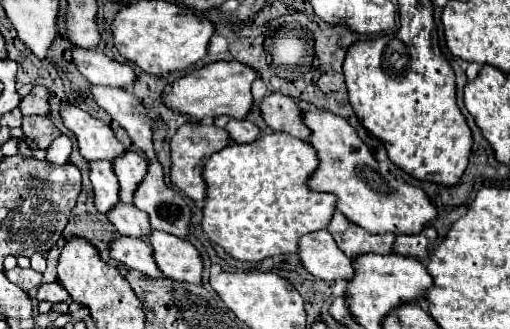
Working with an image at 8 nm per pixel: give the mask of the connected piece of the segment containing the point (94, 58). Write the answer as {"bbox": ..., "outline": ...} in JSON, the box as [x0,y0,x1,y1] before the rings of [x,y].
{"bbox":[72,47,136,91],"outline":[[[80,47],[72,49],[76,65],[80,73],[92,83],[92,85],[104,85],[104,87],[118,87],[132,91],[136,83],[136,73],[130,65],[118,63],[110,57],[106,57],[100,47],[92,51],[84,51]]]}

